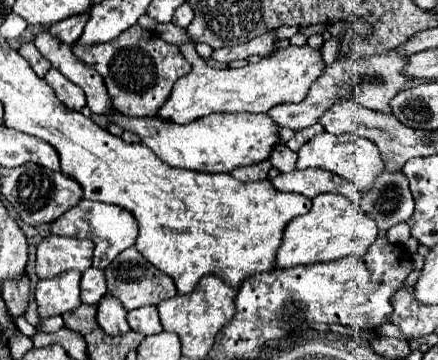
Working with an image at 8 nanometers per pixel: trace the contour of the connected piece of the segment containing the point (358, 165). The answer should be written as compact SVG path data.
M320 134L316 138L312 138L310 142L306 142L300 150L298 150L298 162L296 168L304 170L304 168L324 168L332 174L338 174L346 180L350 180L360 192L368 190L376 178L376 174L380 174L384 162L380 158L380 152L376 150L376 146L372 146L372 142L368 142L366 138L360 138L356 134Z

